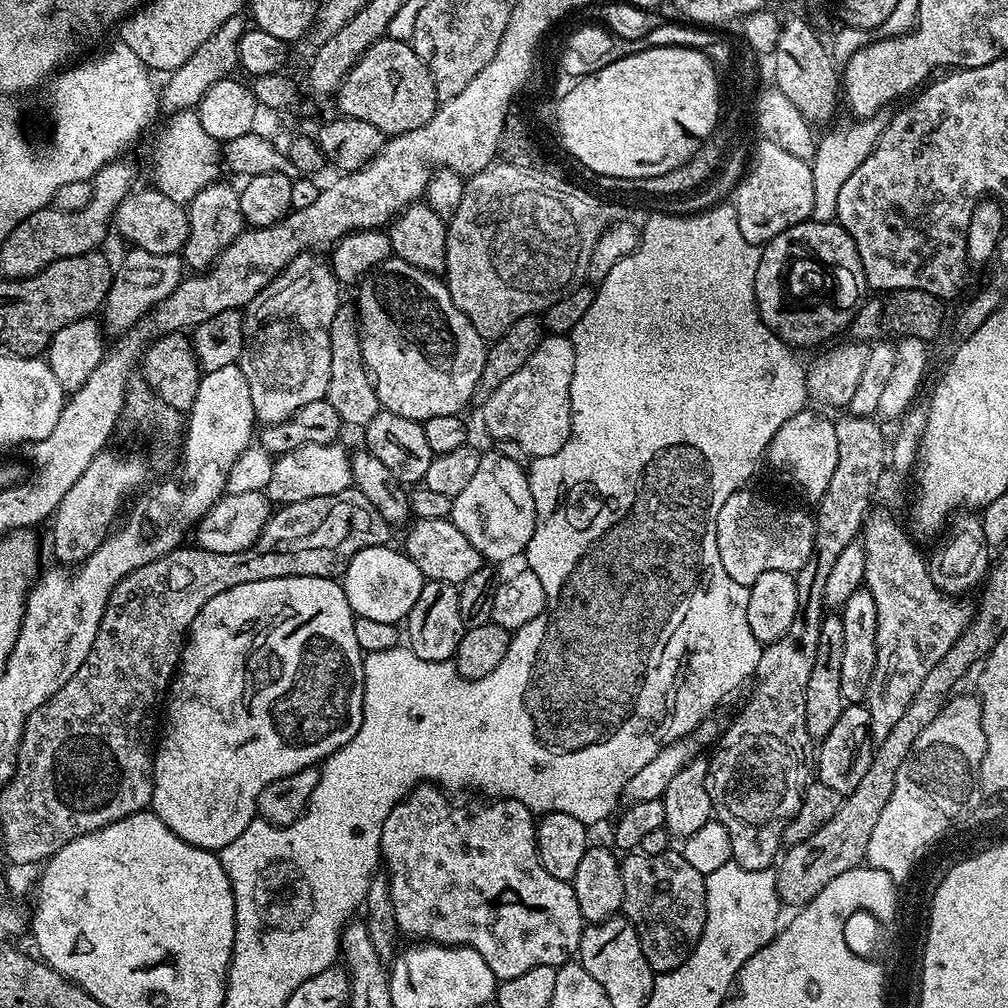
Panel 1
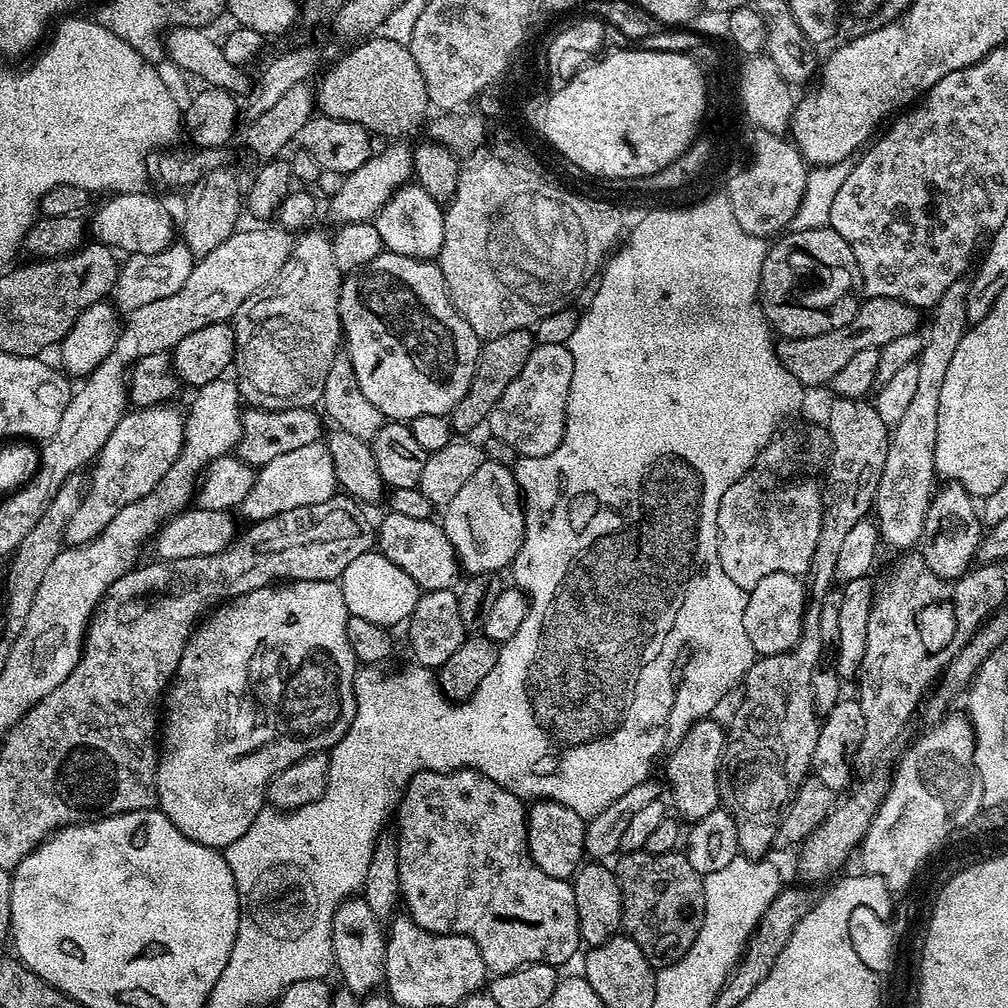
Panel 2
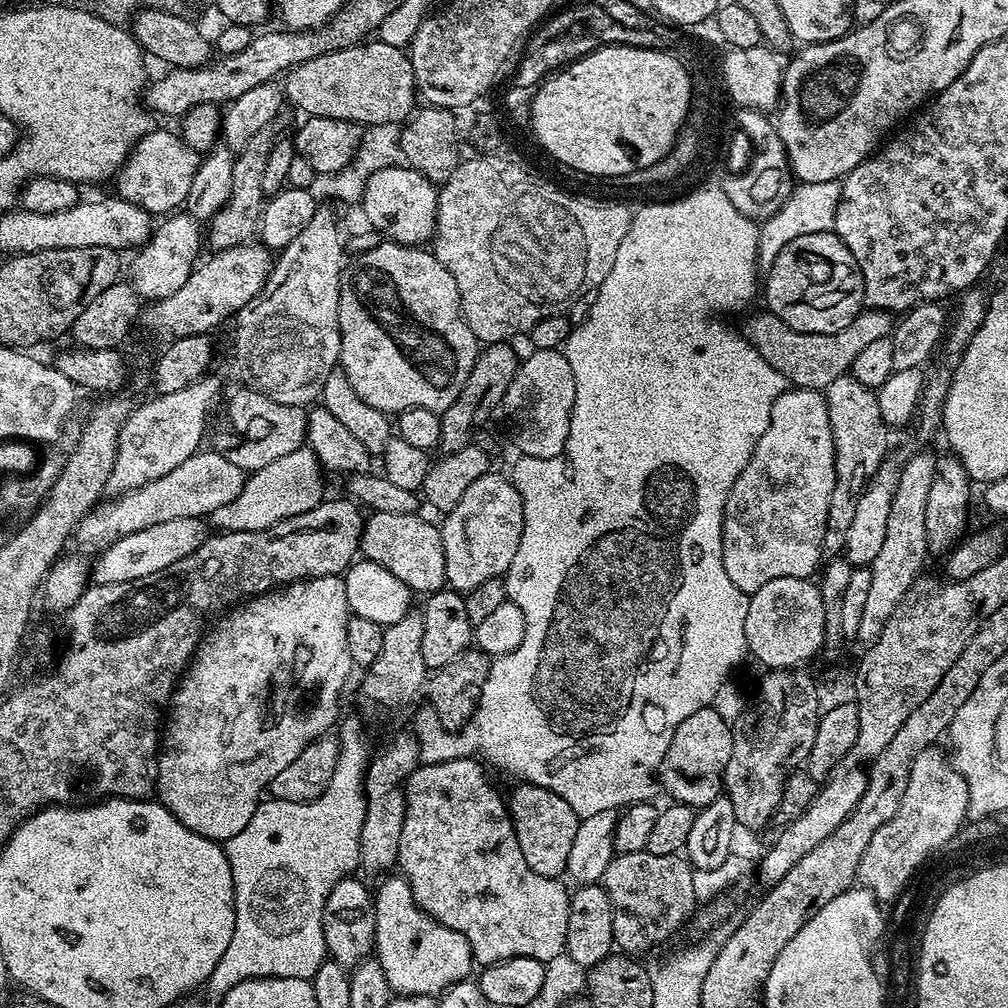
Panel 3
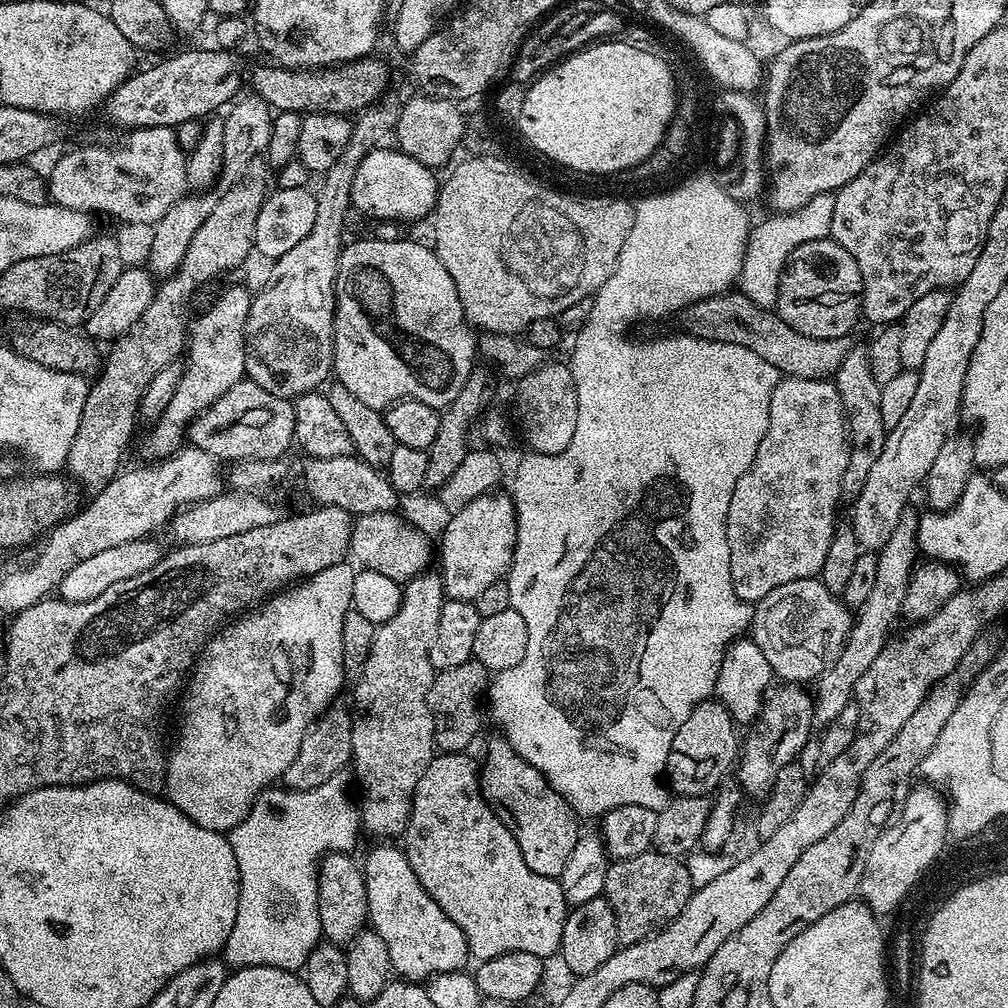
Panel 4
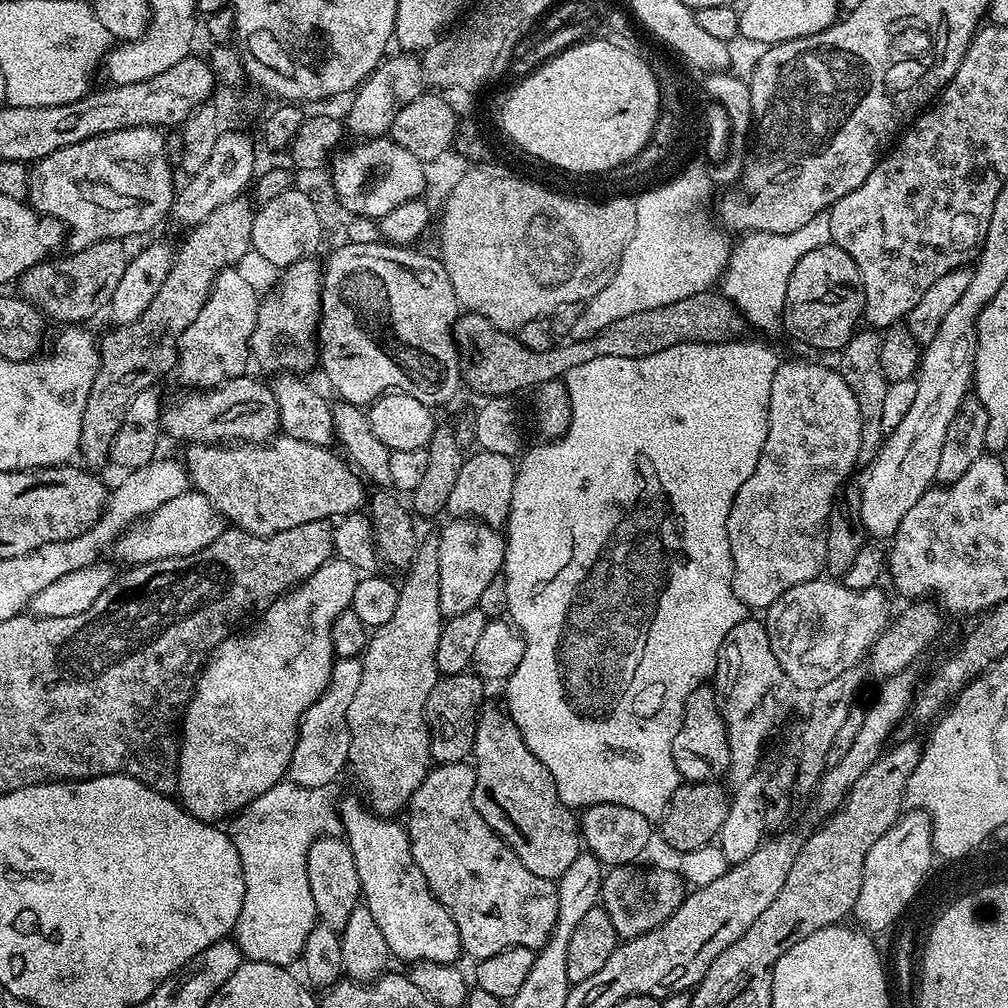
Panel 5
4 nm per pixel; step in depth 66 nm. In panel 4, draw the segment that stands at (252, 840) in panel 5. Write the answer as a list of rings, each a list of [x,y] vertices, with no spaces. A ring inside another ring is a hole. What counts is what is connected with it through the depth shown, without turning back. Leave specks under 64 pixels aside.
[[[342,771],[314,790],[296,792],[283,786],[266,788],[252,803],[246,818],[242,818],[242,822],[227,833],[240,875],[238,918],[234,918],[234,930],[222,949],[223,959],[233,969],[274,966],[296,972],[303,969],[309,954],[321,943],[318,918],[320,861],[330,852],[351,853],[356,839],[362,836],[359,811],[355,807],[348,808],[348,780],[350,784],[349,773]]]

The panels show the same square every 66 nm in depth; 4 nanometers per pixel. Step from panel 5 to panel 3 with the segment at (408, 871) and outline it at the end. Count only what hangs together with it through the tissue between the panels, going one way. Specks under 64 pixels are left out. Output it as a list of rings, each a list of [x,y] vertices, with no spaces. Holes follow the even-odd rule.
[[[388,874],[379,881],[380,889],[375,889],[376,902],[376,947],[375,959],[379,960],[386,974],[386,982],[390,982],[393,993],[402,996],[439,997],[450,986],[469,979],[473,975],[474,957],[467,936],[458,930],[450,930],[450,926],[442,926],[430,913],[424,912],[416,904],[408,881],[400,874]]]

